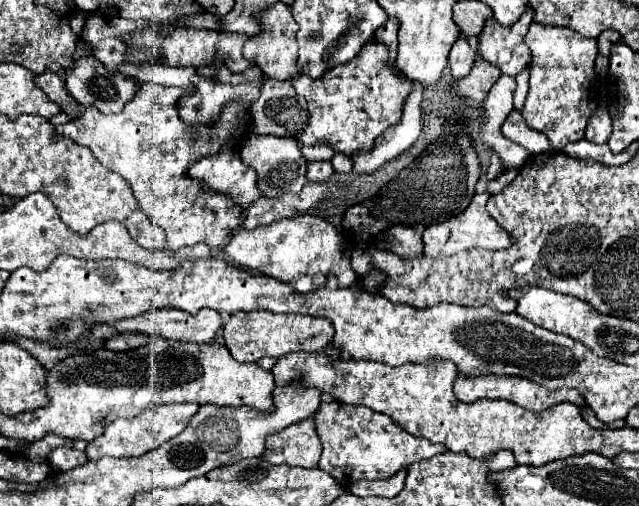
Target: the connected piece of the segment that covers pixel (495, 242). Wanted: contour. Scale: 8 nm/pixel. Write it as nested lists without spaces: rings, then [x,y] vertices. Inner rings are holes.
[[[480,193],[474,195],[472,203],[468,205],[468,209],[464,213],[460,213],[460,217],[450,217],[444,223],[436,223],[430,225],[424,231],[424,255],[428,257],[436,257],[436,259],[444,259],[450,255],[456,255],[460,251],[466,249],[508,249],[510,245],[514,245],[514,237],[510,233],[506,233],[488,213],[486,213],[486,203],[488,203],[488,193]]]

